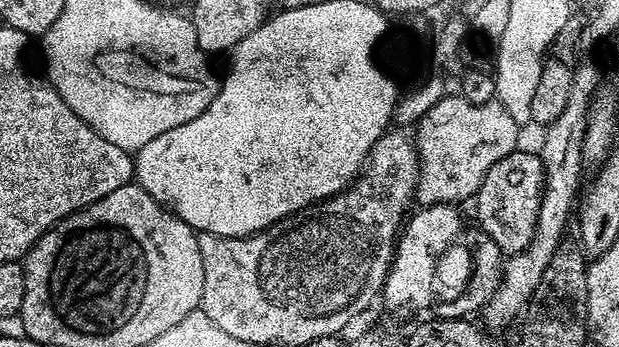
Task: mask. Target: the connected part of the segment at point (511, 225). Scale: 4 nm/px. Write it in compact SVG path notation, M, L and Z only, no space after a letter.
M518 150L507 154L507 158L499 158L499 162L487 170L487 178L483 178L483 186L479 186L475 197L480 231L490 236L502 253L524 252L535 234L545 189L545 167L536 151Z

